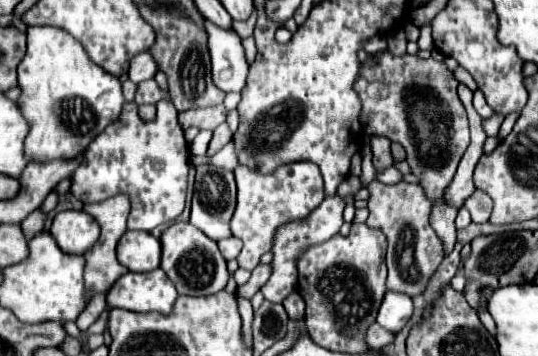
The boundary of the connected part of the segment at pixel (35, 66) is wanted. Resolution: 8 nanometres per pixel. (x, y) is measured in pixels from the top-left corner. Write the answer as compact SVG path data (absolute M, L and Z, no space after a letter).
M29 26L27 28L27 54L17 68L17 82L21 96L17 98L17 106L29 122L29 134L25 138L25 154L31 162L45 160L71 160L85 152L91 140L107 128L113 120L117 120L125 100L121 94L119 78L111 76L103 68L99 68L83 44L55 26Z

